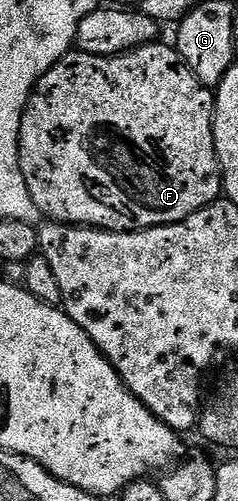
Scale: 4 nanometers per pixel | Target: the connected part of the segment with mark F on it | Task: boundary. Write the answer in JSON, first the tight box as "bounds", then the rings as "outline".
{"bounds":[19,41,222,231],"outline":[[[164,41],[148,43],[122,55],[99,57],[91,53],[72,50],[33,86],[25,106],[19,129],[19,165],[23,181],[27,181],[27,193],[40,209],[46,220],[55,223],[70,223],[72,227],[98,227],[100,231],[145,231],[149,227],[168,227],[171,223],[183,221],[196,211],[202,211],[222,194],[221,166],[215,153],[213,136],[213,101],[215,95],[203,86],[195,73],[181,60],[176,46],[169,47]]]}

